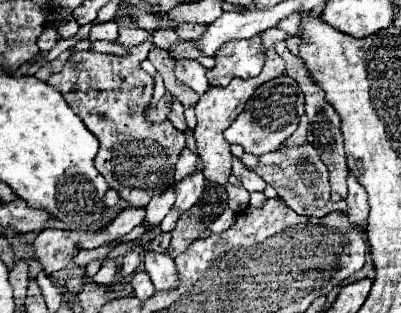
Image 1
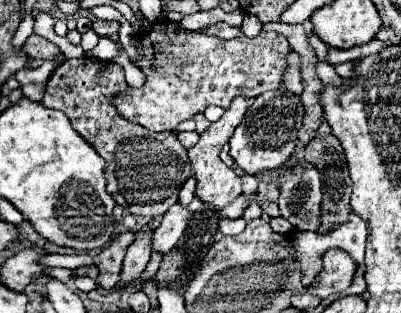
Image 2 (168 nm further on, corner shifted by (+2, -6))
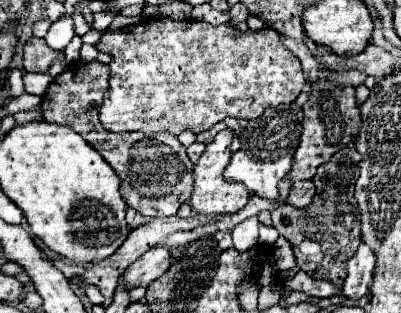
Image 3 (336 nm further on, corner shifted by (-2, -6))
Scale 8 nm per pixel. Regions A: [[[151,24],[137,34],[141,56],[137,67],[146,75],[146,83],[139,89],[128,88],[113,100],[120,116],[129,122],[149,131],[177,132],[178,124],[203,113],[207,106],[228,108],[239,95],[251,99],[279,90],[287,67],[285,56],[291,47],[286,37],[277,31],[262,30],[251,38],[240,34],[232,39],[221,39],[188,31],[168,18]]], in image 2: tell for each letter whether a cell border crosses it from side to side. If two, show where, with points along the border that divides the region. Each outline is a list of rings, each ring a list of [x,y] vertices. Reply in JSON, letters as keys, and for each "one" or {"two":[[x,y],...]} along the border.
{"A":"one"}

